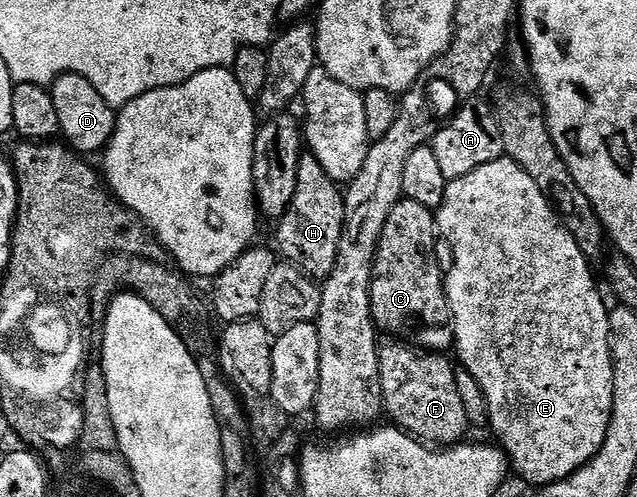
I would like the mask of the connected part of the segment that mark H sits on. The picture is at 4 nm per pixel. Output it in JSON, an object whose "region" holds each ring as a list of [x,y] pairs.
{"region":[[[311,154],[300,157],[294,198],[275,228],[275,247],[287,263],[295,264],[305,276],[311,276],[317,282],[332,273],[338,258],[338,242],[344,229],[344,192],[341,185],[322,170],[322,162]]]}

